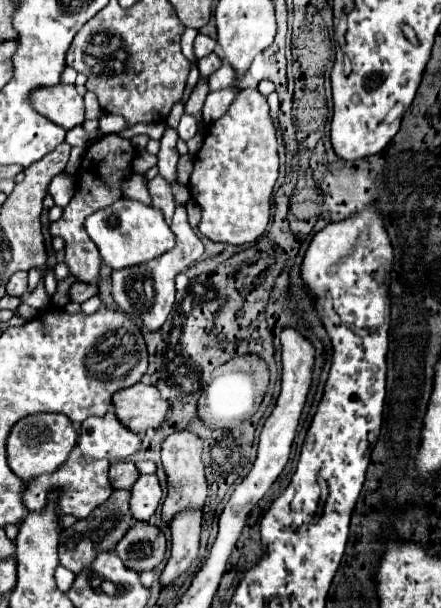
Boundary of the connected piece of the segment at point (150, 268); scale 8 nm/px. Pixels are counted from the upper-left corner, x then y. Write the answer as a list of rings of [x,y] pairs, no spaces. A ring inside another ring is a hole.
[[[177,206],[171,230],[175,232],[175,246],[167,250],[167,254],[161,254],[159,258],[145,262],[143,266],[129,266],[127,270],[113,270],[111,274],[115,302],[125,314],[139,316],[147,330],[159,330],[163,326],[175,304],[175,276],[197,262],[203,254],[203,244],[189,226],[187,210],[183,206]]]

